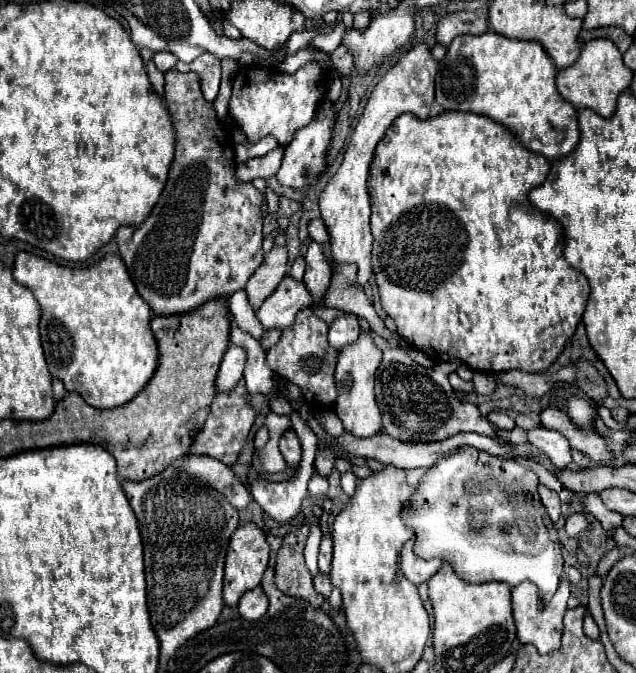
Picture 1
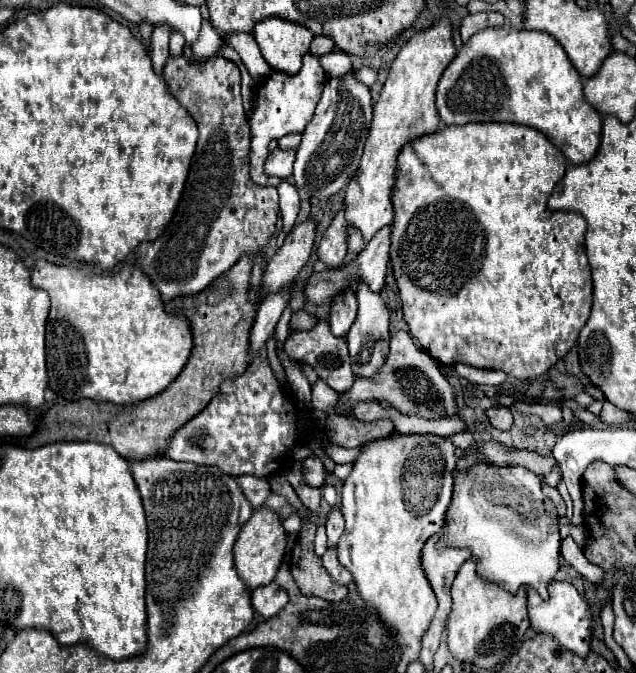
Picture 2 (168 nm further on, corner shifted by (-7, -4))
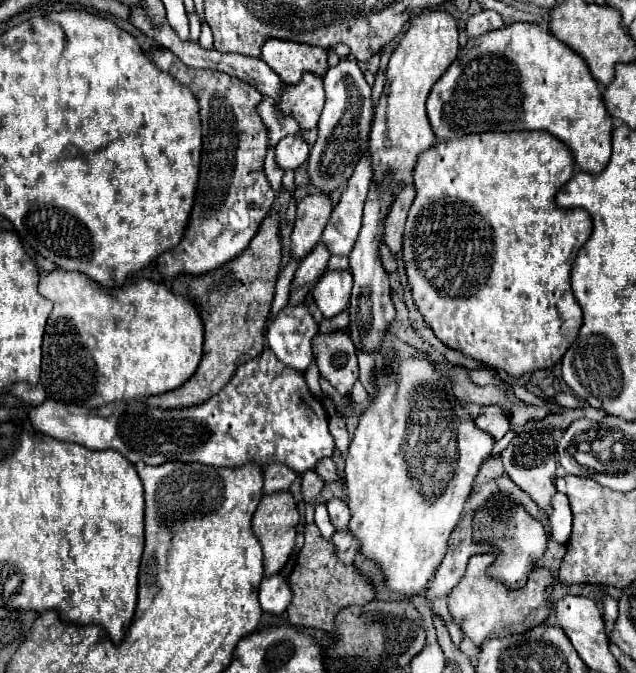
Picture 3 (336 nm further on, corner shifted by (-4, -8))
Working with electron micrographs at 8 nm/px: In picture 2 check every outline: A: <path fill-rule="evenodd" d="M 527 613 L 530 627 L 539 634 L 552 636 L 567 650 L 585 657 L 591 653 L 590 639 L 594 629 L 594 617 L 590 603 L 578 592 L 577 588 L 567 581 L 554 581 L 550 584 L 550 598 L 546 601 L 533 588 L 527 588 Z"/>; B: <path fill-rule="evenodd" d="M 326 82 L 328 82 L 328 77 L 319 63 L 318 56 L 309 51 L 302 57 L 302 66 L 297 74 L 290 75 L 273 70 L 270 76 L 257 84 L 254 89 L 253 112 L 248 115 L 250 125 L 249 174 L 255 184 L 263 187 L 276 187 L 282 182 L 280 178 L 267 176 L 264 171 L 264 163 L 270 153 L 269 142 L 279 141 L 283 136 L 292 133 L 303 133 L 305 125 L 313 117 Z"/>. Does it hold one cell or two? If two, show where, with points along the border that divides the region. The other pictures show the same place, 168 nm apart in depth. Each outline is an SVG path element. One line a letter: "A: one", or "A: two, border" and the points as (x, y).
A: one
B: one

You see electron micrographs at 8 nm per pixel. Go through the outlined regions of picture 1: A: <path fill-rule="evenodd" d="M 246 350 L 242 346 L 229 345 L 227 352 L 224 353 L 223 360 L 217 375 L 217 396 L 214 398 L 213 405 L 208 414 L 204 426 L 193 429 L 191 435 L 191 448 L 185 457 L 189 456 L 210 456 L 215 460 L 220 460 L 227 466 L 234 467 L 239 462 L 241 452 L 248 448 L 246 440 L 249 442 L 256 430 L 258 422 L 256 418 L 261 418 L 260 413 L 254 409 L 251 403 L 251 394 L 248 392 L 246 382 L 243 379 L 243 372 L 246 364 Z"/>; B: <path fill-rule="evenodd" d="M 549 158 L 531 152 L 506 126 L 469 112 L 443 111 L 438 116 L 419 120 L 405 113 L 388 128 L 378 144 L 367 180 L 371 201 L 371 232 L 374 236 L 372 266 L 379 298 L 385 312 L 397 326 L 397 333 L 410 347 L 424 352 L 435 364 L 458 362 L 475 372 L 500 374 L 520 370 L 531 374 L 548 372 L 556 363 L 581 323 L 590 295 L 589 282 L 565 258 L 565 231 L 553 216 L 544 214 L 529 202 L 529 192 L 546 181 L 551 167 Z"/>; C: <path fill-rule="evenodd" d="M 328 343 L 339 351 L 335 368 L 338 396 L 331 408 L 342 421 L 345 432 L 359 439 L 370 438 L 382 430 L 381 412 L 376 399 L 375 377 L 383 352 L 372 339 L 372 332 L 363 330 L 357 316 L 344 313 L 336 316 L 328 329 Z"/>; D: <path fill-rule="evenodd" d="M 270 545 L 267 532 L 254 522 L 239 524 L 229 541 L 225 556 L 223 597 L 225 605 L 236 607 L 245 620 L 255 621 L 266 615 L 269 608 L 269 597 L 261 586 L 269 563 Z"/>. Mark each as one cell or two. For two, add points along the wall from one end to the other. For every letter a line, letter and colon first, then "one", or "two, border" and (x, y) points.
A: two, border (242, 379), (228, 391), (217, 393)
B: one
C: two, border (362, 328), (357, 338), (339, 351)
D: two, border (260, 585), (251, 587), (246, 591), (237, 601), (237, 605)

